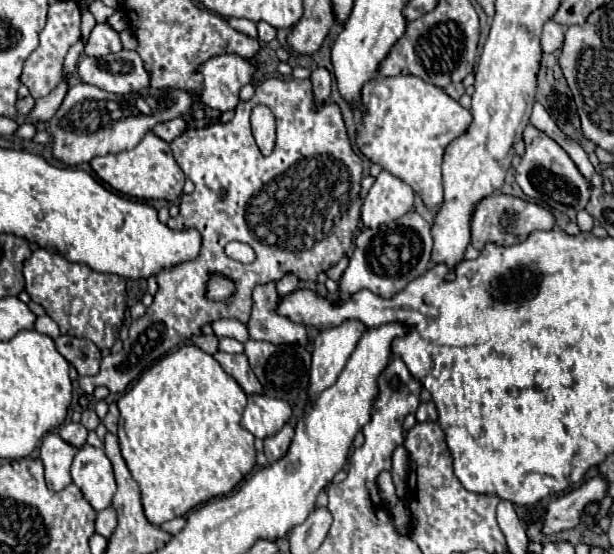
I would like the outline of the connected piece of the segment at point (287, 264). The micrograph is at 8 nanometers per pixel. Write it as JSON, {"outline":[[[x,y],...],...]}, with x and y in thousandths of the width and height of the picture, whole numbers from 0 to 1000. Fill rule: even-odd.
{"outline":[[[432,143],[419,153],[412,179],[393,182],[383,197],[383,211],[373,222],[340,222],[331,233],[308,229],[292,251],[275,262],[282,283],[295,309],[318,330],[311,352],[298,352],[292,366],[292,388],[279,392],[272,406],[279,413],[324,413],[331,428],[327,460],[318,471],[285,478],[256,496],[259,529],[239,565],[217,579],[210,590],[210,612],[200,619],[197,637],[181,637],[168,644],[164,666],[151,681],[129,681],[129,699],[138,713],[151,713],[155,699],[174,699],[181,709],[197,709],[204,699],[223,684],[239,662],[246,662],[259,644],[285,630],[292,619],[308,616],[314,605],[327,601],[334,583],[353,576],[386,576],[402,587],[409,569],[409,525],[415,514],[435,507],[454,507],[464,493],[480,493],[487,504],[513,507],[523,489],[542,482],[572,446],[575,417],[585,403],[588,381],[588,283],[572,269],[555,200],[546,186],[526,186],[516,200],[510,197],[510,164],[503,143]],[[415,190],[435,190],[451,215],[451,262],[438,283],[428,283],[415,262],[406,208]],[[373,435],[393,435],[412,446],[419,468],[409,478],[386,475],[366,460],[366,442]],[[340,493],[360,493],[383,507],[386,529],[370,547],[347,547],[334,540],[334,511]]]}

